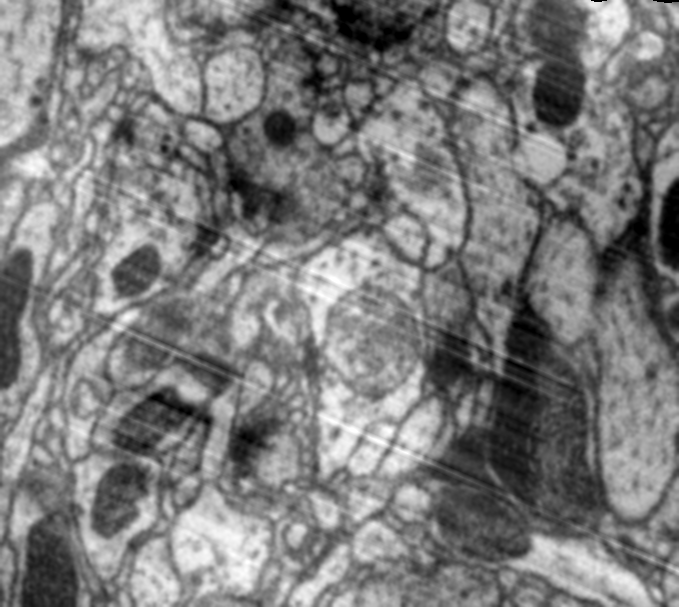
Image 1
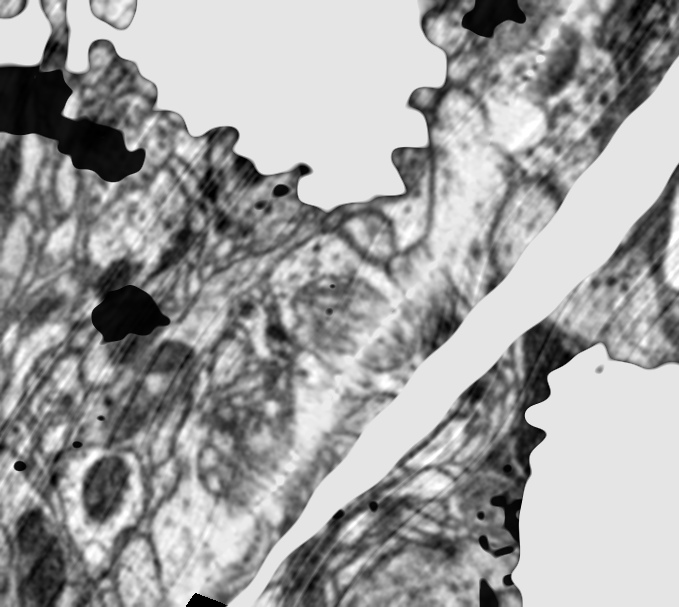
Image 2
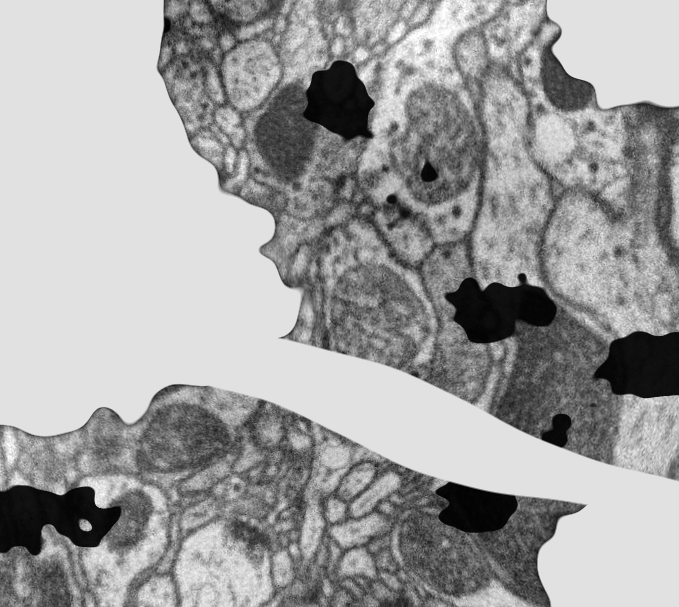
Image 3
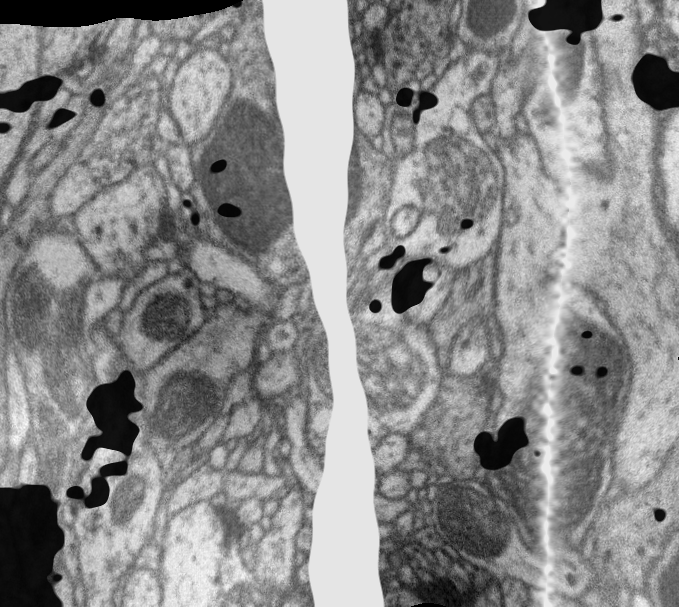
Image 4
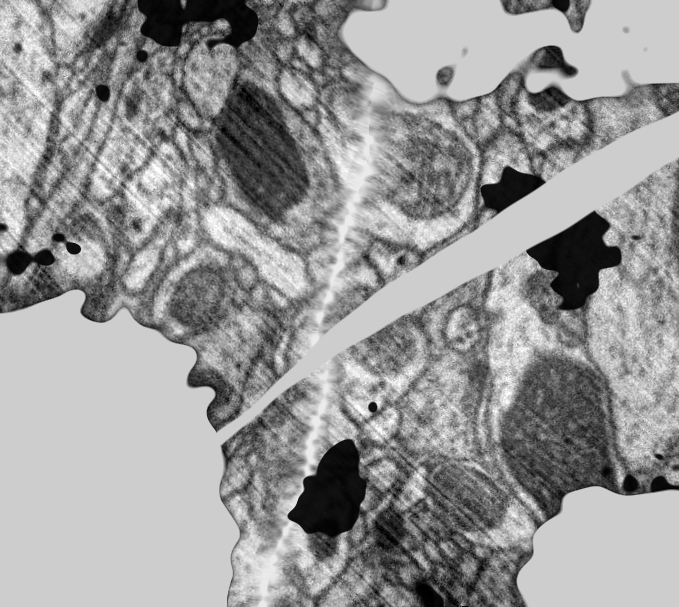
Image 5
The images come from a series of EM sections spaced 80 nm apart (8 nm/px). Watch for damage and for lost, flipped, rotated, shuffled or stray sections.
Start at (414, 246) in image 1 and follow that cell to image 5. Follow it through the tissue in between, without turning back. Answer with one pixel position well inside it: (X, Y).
(399, 268)

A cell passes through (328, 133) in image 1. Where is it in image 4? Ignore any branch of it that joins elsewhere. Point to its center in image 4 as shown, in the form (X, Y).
(370, 111)

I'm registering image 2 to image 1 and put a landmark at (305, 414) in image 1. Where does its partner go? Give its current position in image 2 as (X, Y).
(275, 393)

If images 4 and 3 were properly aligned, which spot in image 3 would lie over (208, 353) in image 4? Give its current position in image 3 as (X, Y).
(213, 398)

